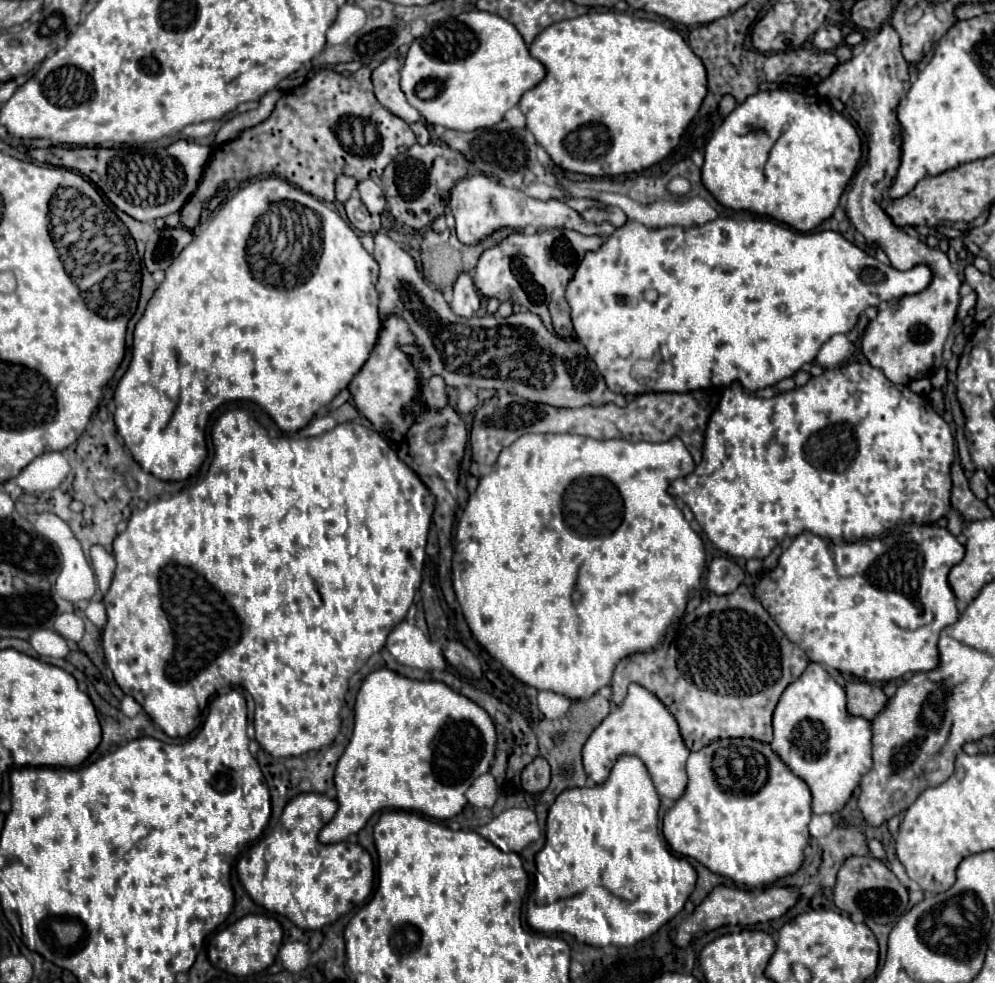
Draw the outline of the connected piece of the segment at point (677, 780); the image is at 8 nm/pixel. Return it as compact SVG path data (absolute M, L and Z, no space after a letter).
M630 684L628 696L622 702L622 706L614 708L586 740L584 750L582 750L584 770L596 784L602 784L608 778L618 756L622 754L638 756L646 764L660 796L678 800L684 794L686 760L688 760L690 750L684 746L684 740L680 736L674 716L652 692L648 692L640 684Z

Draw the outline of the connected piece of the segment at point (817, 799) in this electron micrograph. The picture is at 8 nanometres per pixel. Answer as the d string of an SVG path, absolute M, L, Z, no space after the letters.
M808 664L804 674L780 696L772 716L772 726L774 740L770 746L784 764L808 784L812 792L812 812L840 812L850 800L862 774L872 766L870 720L850 716L846 710L844 688L838 686L820 664Z

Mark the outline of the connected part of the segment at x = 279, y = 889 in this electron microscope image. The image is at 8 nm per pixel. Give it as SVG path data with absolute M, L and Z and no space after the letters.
M298 794L286 804L278 830L254 842L236 864L250 898L268 912L290 918L302 930L322 930L372 892L374 863L368 852L346 842L330 846L318 842L318 832L332 820L336 808L338 804L324 794Z

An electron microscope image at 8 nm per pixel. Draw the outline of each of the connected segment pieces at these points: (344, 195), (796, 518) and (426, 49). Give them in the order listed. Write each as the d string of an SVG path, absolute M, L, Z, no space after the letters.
M338 176L336 178L336 200L346 202L350 194L356 190L356 180L350 176Z
M856 362L856 364L840 366L834 370L824 370L824 374L810 378L804 386L784 392L784 394L778 394L774 398L758 398L758 396L746 392L738 382L734 382L724 390L716 412L708 420L708 428L704 434L704 450L702 450L702 460L704 460L702 474L698 476L694 472L686 478L678 478L668 488L668 492L672 496L682 498L690 506L690 510L694 512L698 524L702 526L702 530L706 532L710 542L732 558L746 558L746 560L760 558L762 560L772 552L772 548L778 542L782 542L784 538L796 538L800 532L812 532L812 534L822 536L834 544L846 542L846 540L858 542L858 540L868 540L868 538L882 538L892 528L894 528L894 538L900 538L904 532L898 532L898 526L902 526L902 524L914 524L914 526L930 524L930 522L944 518L950 512L950 496L952 496L950 466L956 460L952 433L950 426L944 422L944 418L934 412L934 408L926 396L916 394L906 386L900 386L900 390L898 390L896 384L892 384L878 368L872 368L868 362L866 364Z
M470 10L444 22L430 24L426 32L412 42L400 72L400 88L428 124L460 132L474 132L478 128L492 128L498 124L506 110L514 108L520 96L544 80L544 76L544 66L530 56L522 36L508 20L490 12Z

